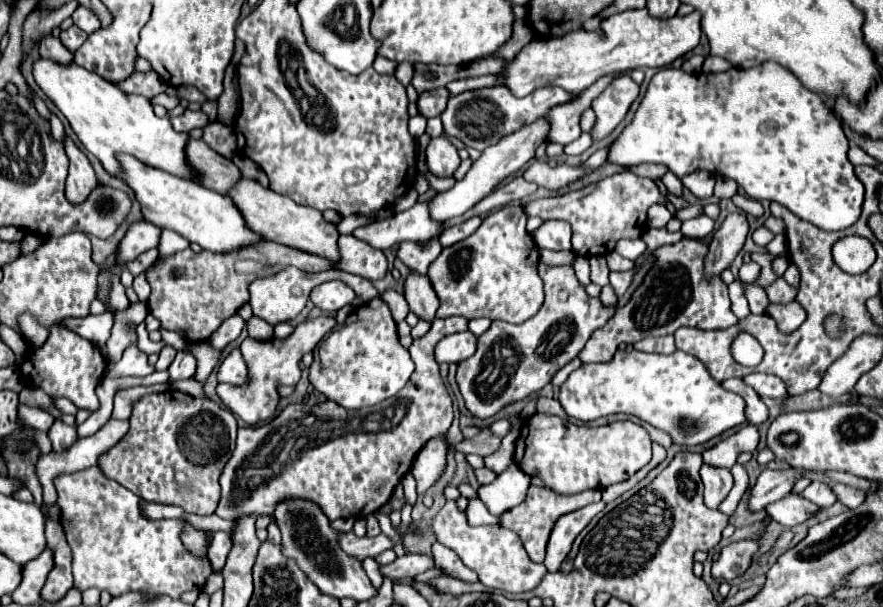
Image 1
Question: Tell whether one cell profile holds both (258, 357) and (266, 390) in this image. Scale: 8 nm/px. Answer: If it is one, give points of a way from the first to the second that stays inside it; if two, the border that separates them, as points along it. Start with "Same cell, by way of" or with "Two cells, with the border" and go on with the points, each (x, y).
Same cell, by way of (265, 389)

